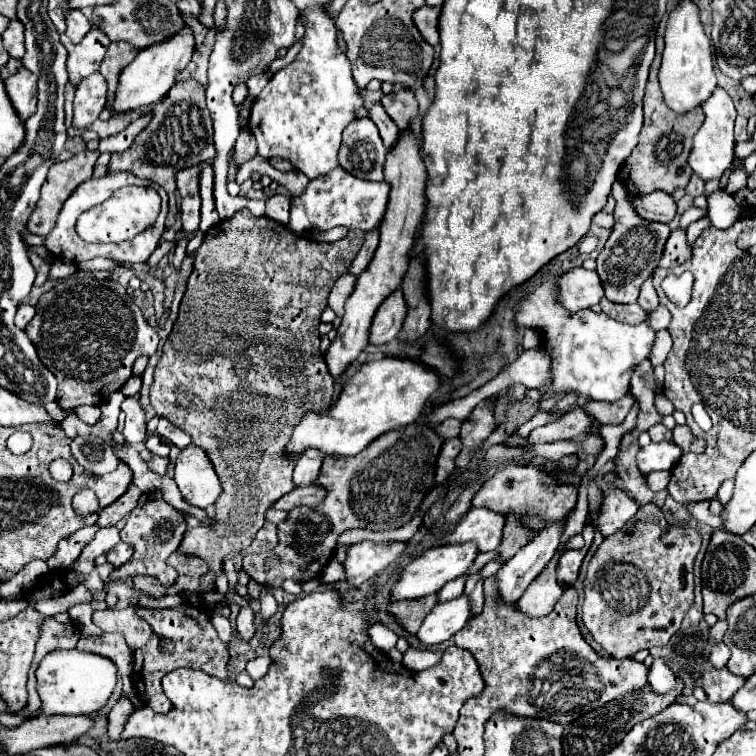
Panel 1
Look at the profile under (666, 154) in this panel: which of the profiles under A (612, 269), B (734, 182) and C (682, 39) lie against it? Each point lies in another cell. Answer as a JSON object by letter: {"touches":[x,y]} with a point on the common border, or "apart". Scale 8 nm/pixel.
{"A":{"touches":[623,185]},"B":"apart","C":{"touches":[664,100]}}

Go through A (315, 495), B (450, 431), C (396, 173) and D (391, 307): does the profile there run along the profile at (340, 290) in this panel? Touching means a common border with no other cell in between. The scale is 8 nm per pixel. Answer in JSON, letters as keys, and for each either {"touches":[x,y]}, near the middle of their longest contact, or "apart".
{"A":"apart","B":"apart","C":{"touches":[349,296]},"D":"apart"}

